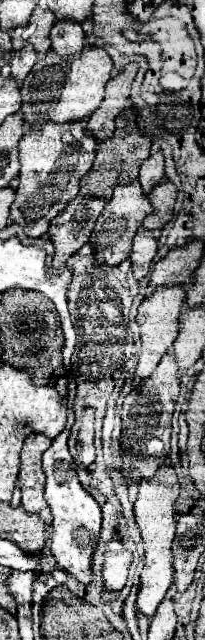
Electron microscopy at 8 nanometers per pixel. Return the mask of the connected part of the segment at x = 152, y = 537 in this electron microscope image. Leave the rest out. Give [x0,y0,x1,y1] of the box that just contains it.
[134,464,180,618]

